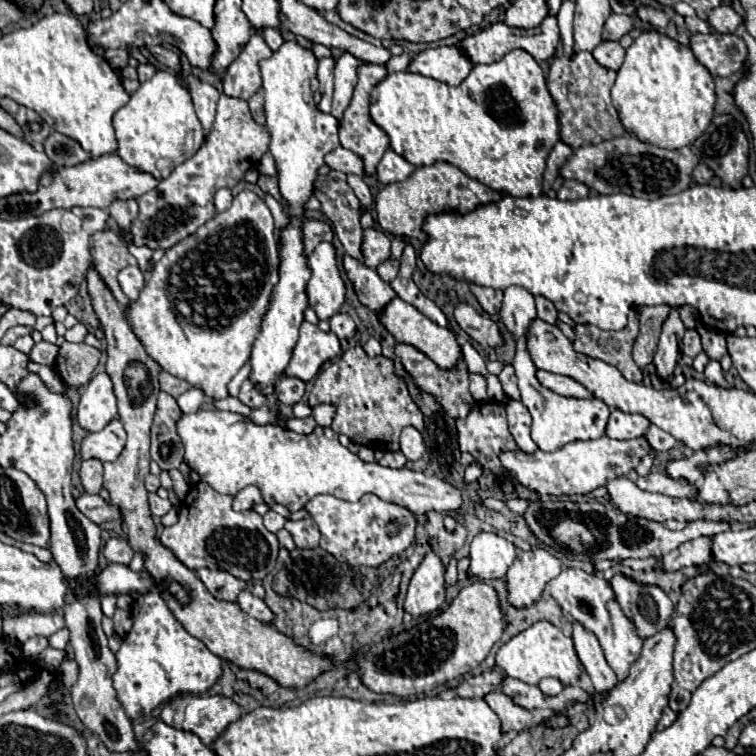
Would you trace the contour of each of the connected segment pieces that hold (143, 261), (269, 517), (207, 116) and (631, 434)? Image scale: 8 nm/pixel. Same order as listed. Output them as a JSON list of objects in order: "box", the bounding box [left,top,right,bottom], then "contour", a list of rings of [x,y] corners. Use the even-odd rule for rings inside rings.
[{"box":[128,244,152,274],"contour":[[[128,244],[128,250],[130,250],[130,254],[138,260],[140,270],[142,270],[144,274],[148,274],[148,270],[152,268],[152,266],[150,266],[150,256],[152,256],[152,250],[150,250],[150,248],[136,248],[136,246],[132,246],[132,244]]]},{"box":[263,510,286,532],"contour":[[[268,510],[263,516],[264,526],[270,530],[270,532],[278,532],[284,524],[286,524],[286,518],[276,514],[274,510]]]},{"box":[184,76,218,132],"contour":[[[184,76],[184,82],[190,90],[196,114],[204,126],[204,130],[208,132],[212,128],[212,120],[216,116],[216,104],[218,104],[218,90],[214,86],[204,86],[204,82],[198,76]]]},{"box":[606,408,650,440],"contour":[[[612,408],[608,426],[606,426],[606,436],[616,440],[632,440],[632,438],[644,436],[648,426],[650,426],[648,418],[640,414],[626,414],[618,408]]]}]

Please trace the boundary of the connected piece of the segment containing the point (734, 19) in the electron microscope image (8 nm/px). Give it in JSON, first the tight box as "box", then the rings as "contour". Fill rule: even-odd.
{"box":[708,4,744,34],"contour":[[[722,4],[722,6],[714,8],[714,10],[710,12],[710,16],[708,16],[708,24],[710,24],[716,32],[720,32],[720,34],[732,34],[732,32],[736,32],[736,28],[738,28],[742,22],[744,22],[742,16],[736,14],[734,8],[728,6],[728,4]]]}

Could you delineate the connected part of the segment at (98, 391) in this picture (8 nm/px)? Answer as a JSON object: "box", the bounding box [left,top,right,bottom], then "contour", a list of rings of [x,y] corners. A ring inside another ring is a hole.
{"box":[76,372,118,432],"contour":[[[106,372],[96,374],[88,382],[80,398],[76,420],[86,432],[100,432],[114,416],[118,416],[118,412],[116,412],[112,382]]]}

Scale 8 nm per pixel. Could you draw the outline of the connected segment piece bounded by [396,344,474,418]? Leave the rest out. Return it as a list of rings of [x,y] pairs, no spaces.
[[[398,344],[396,354],[402,358],[404,368],[414,376],[418,388],[422,388],[424,392],[430,392],[446,408],[446,412],[450,416],[454,416],[454,418],[468,416],[468,412],[474,408],[474,398],[472,398],[472,394],[468,390],[468,370],[466,370],[466,362],[464,360],[460,360],[460,364],[454,370],[442,370],[426,354],[418,352],[410,344]]]

